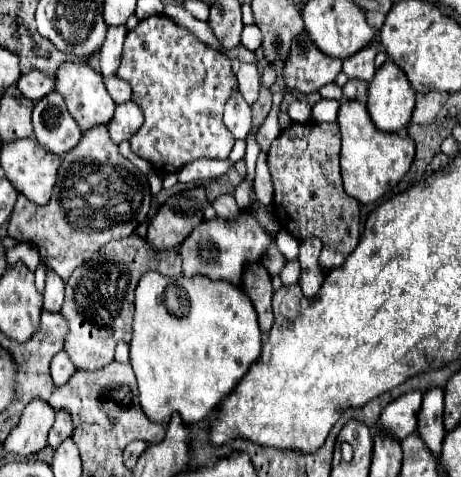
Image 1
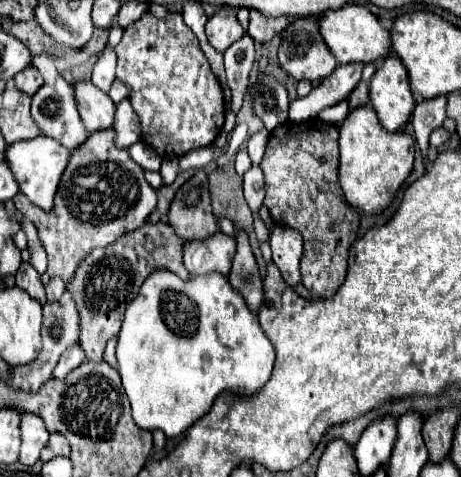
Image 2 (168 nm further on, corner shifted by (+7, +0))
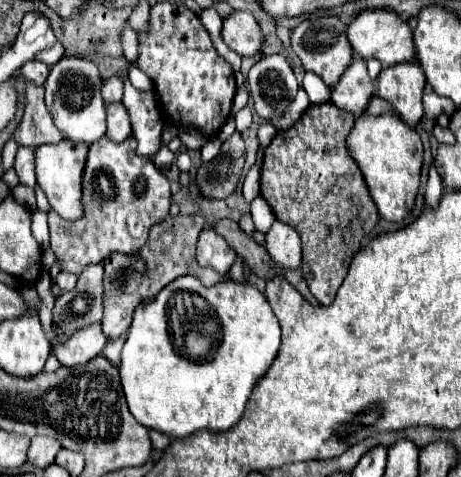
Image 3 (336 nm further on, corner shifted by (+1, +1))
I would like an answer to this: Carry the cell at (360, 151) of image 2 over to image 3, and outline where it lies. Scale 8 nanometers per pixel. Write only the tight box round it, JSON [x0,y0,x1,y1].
[348,114,424,222]

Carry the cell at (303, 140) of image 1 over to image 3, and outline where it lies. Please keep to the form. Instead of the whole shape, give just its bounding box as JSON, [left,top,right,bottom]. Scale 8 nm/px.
[260,102,378,306]

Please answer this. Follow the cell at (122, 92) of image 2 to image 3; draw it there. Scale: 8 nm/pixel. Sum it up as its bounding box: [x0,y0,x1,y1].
[130,66,152,90]

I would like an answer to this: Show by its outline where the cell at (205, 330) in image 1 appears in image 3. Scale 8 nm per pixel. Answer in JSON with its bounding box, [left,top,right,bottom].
[118,276,280,438]

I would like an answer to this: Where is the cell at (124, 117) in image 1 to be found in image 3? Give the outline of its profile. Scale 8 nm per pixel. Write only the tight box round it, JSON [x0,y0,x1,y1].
[122,80,164,160]

